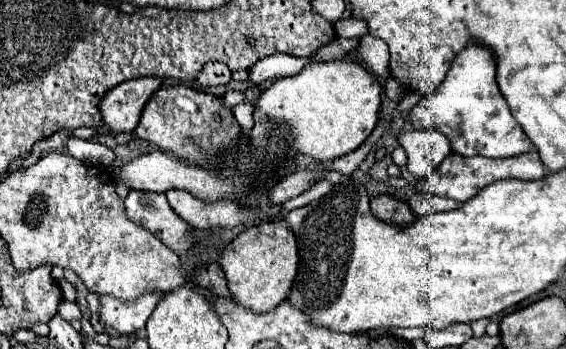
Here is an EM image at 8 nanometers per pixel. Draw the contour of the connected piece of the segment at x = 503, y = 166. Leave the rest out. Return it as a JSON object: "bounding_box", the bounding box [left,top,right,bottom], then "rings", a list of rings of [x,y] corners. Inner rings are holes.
{"bounding_box":[417,149,547,203],"rings":[[[535,149],[527,151],[527,153],[521,153],[521,155],[515,155],[515,157],[505,157],[505,159],[489,159],[489,157],[463,157],[463,155],[457,155],[457,153],[451,153],[443,163],[441,167],[437,169],[437,173],[433,173],[431,177],[427,179],[421,179],[417,181],[417,191],[431,191],[431,193],[437,193],[437,195],[443,195],[443,197],[451,197],[459,203],[463,201],[469,201],[471,197],[475,197],[483,187],[491,185],[493,181],[499,181],[499,179],[521,179],[521,181],[537,181],[537,179],[543,179],[547,175],[541,159],[539,159],[539,153]]]}

